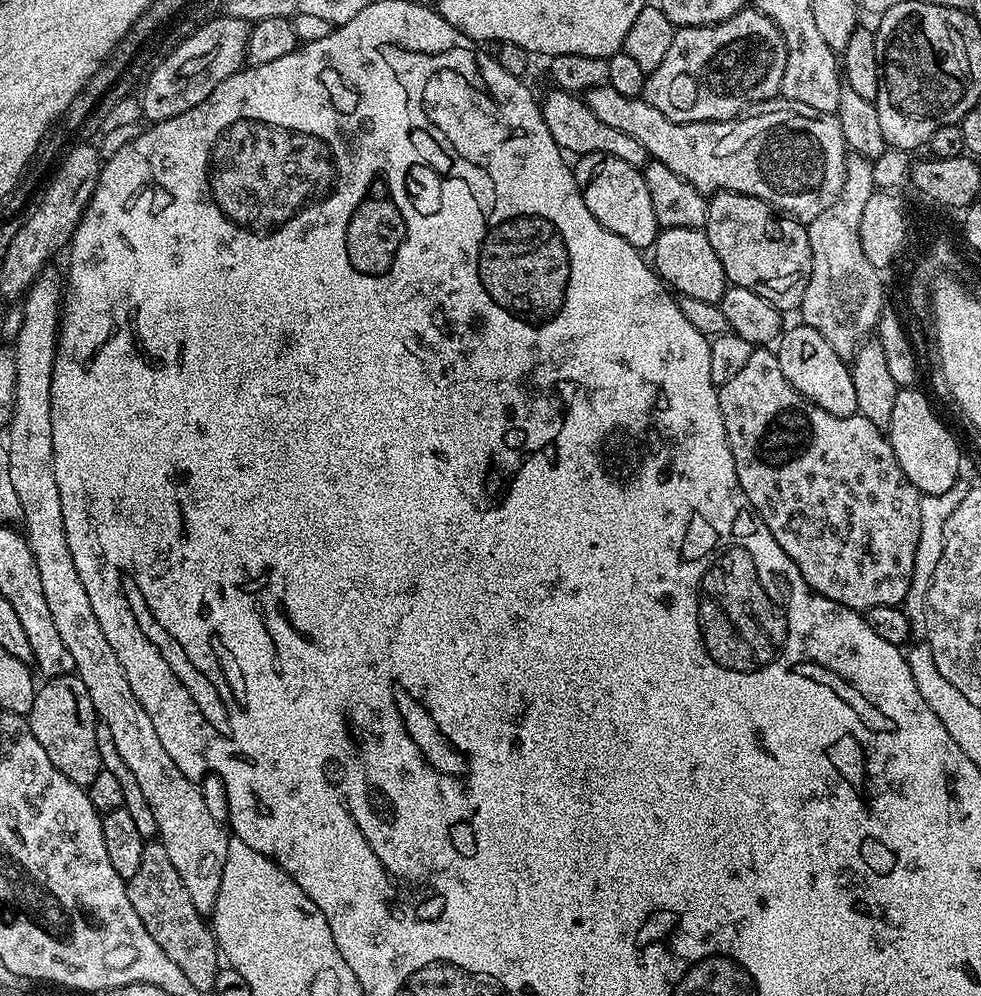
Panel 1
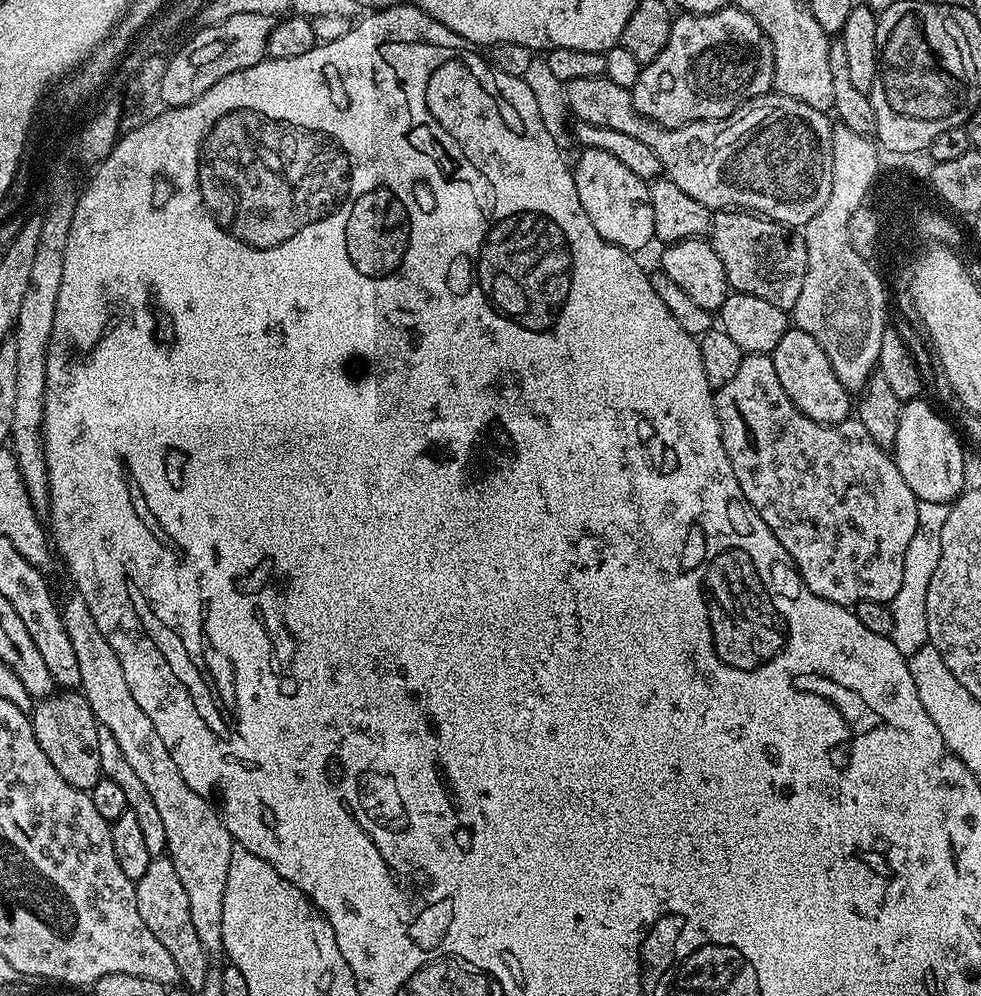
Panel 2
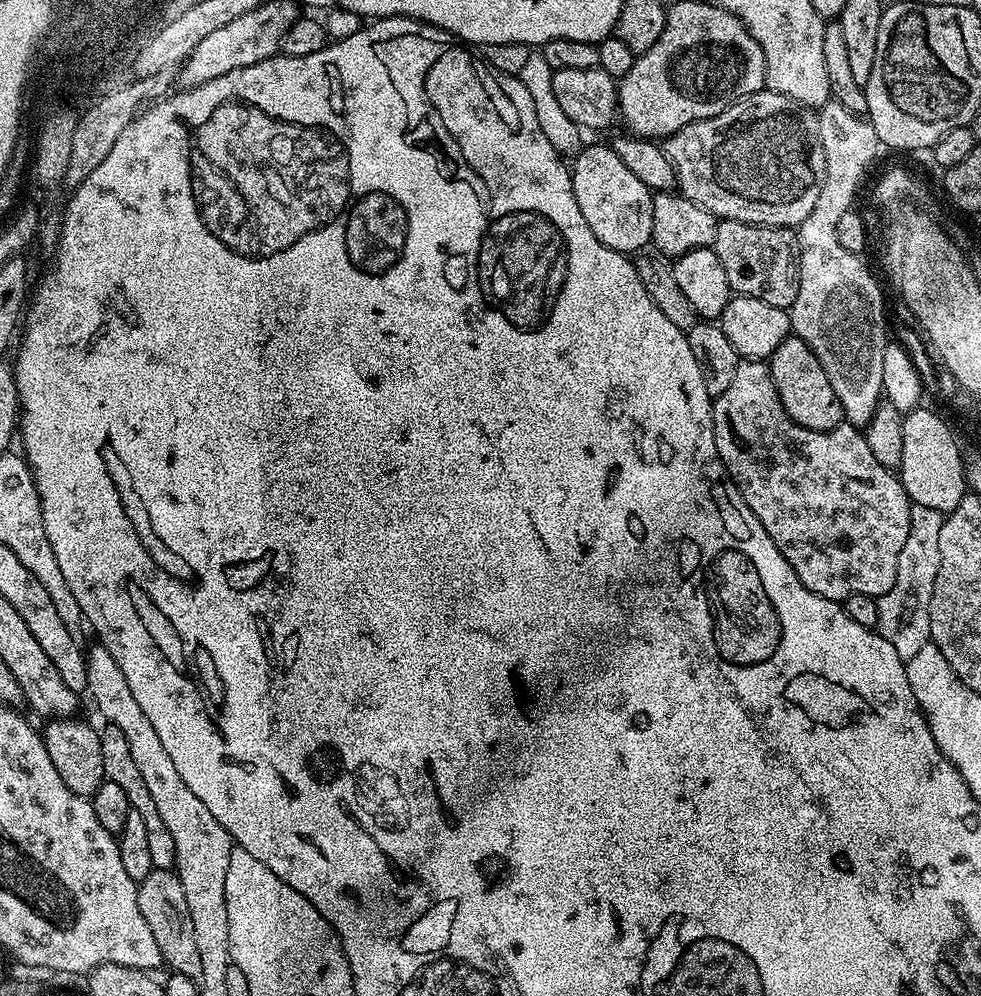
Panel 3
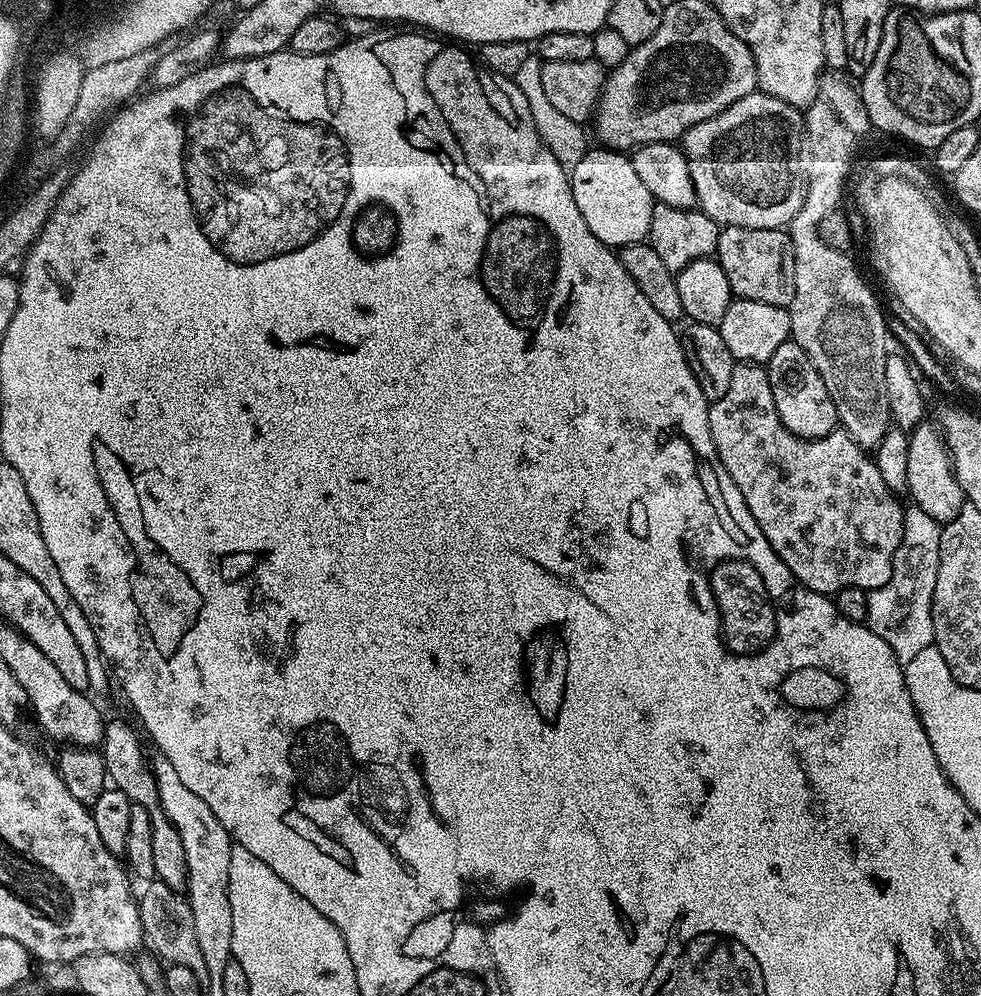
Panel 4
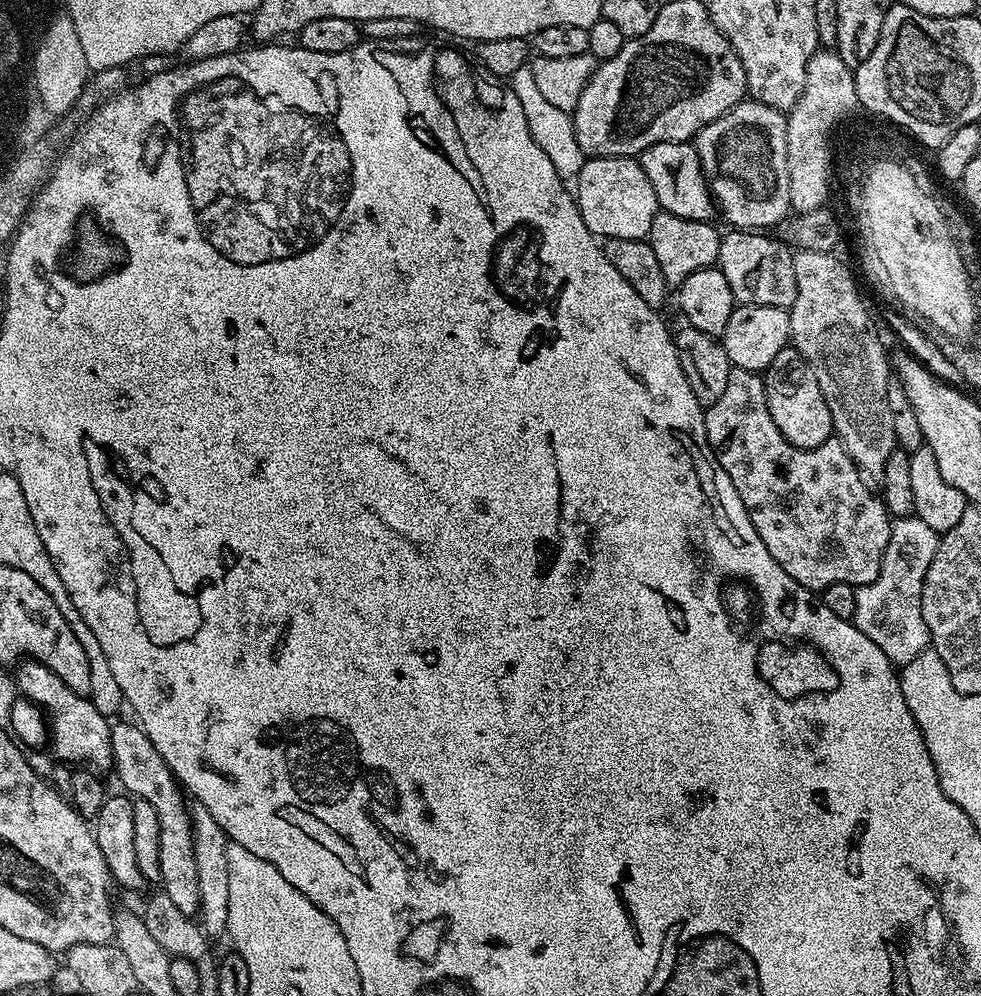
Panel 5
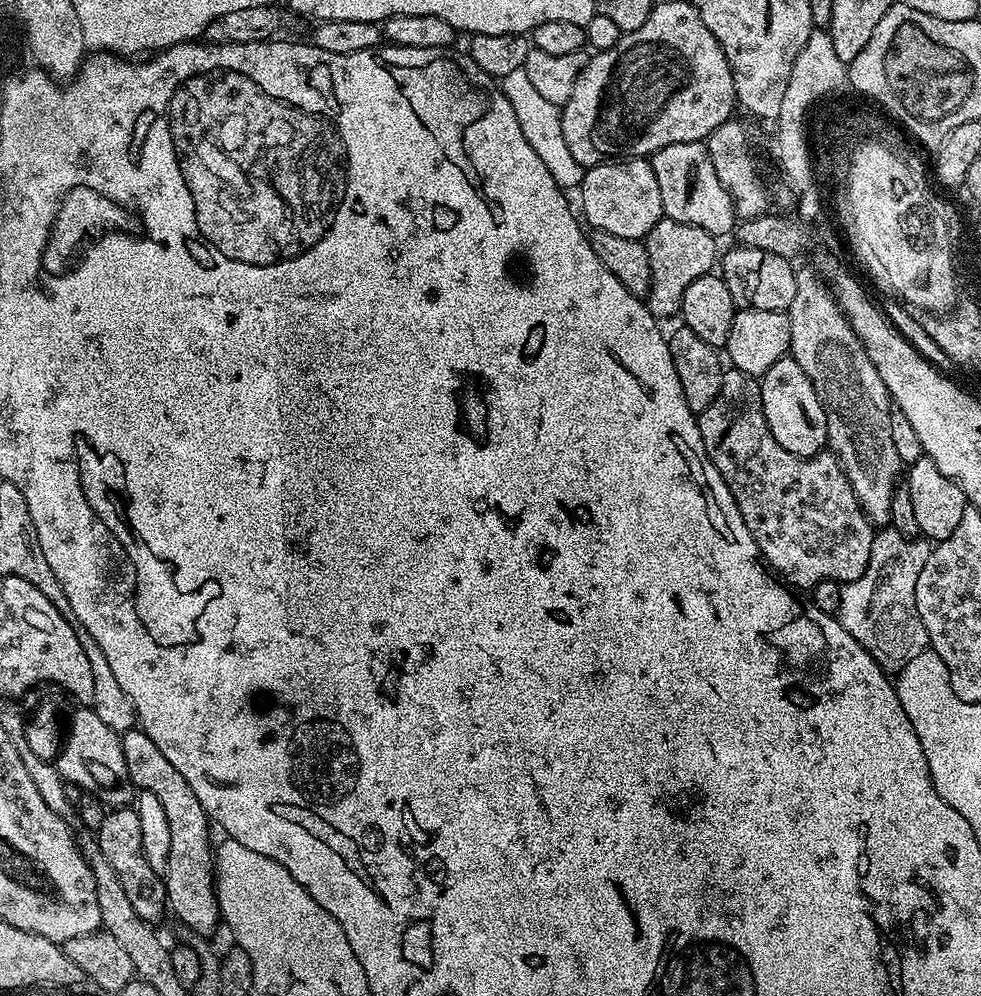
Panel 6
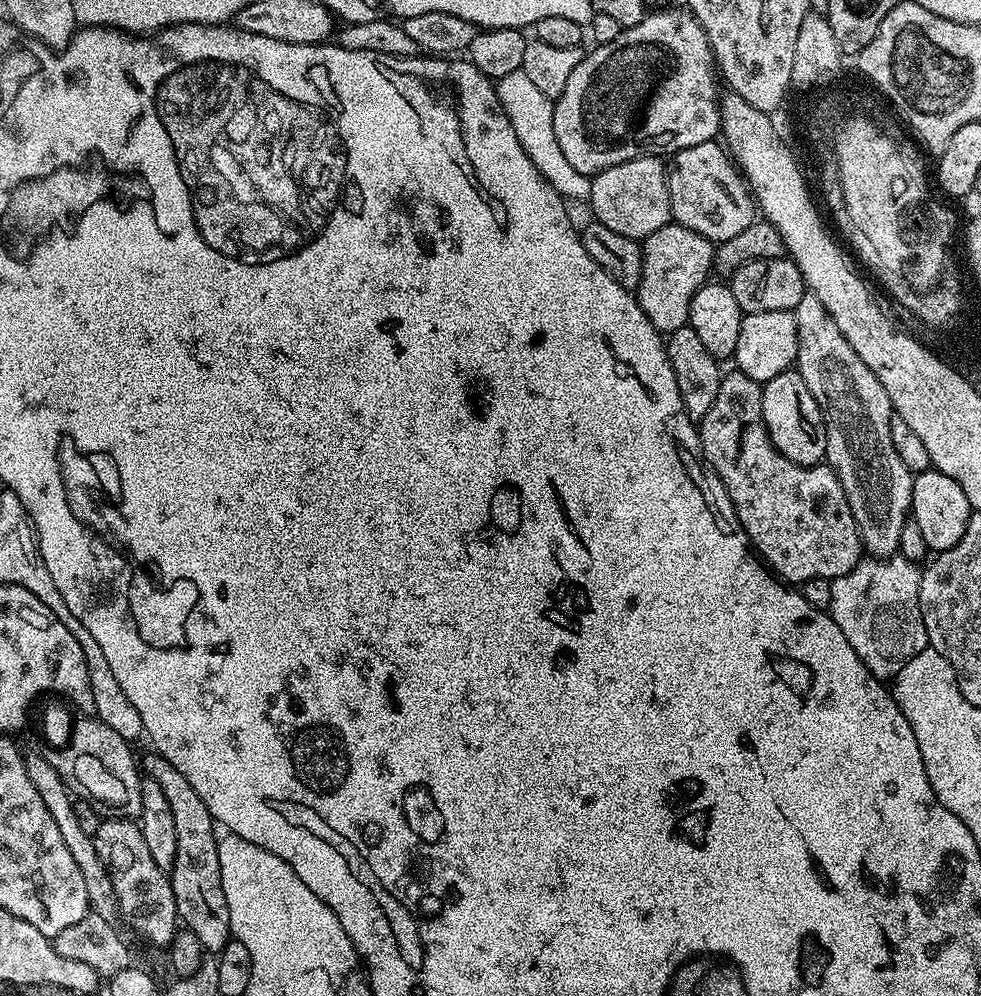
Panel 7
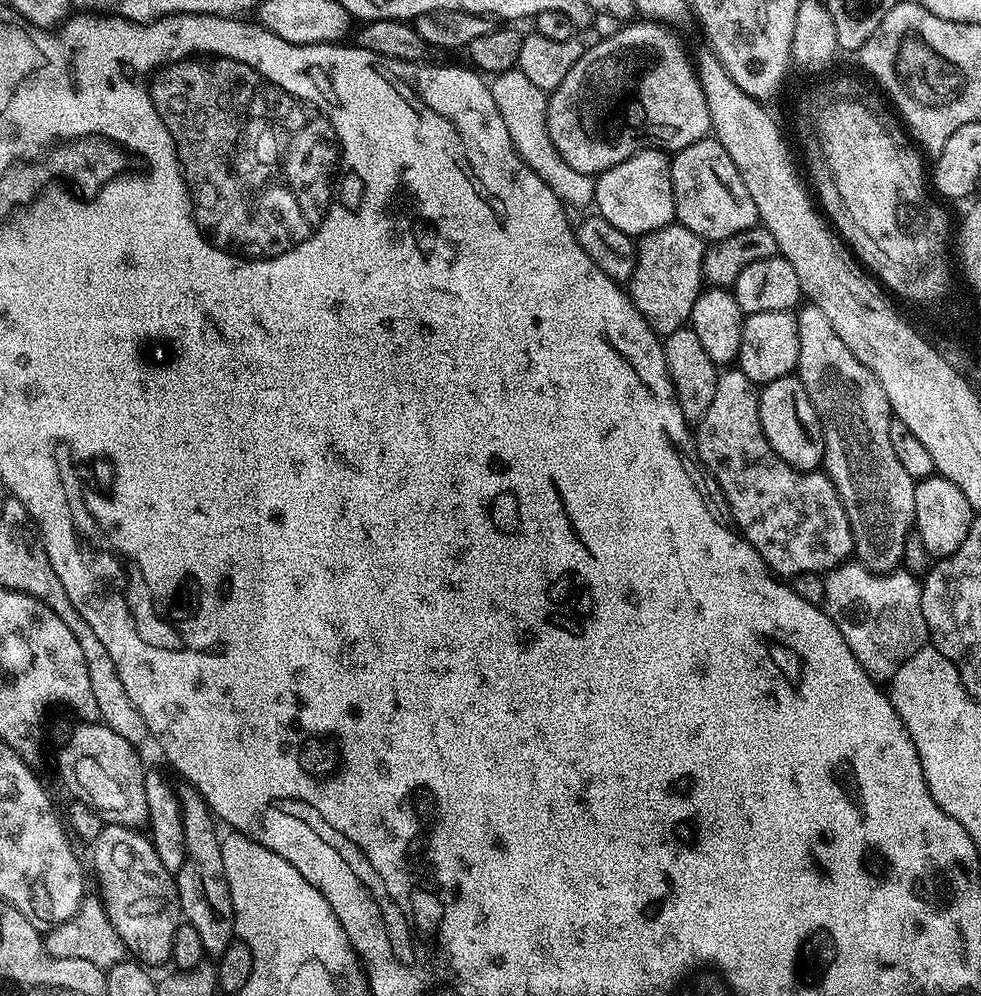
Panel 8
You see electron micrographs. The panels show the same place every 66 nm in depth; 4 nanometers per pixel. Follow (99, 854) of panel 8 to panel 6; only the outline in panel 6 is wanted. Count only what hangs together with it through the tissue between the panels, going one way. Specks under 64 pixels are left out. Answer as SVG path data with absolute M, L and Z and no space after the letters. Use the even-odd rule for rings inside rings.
M125 806L105 811L98 829L98 839L102 854L106 854L106 862L114 866L114 874L118 874L118 882L122 882L122 890L126 890L126 898L130 898L134 910L138 910L144 920L156 922L156 919L166 912L168 895L161 873L150 870L150 862L146 862L144 857L142 826L138 823L135 807Z

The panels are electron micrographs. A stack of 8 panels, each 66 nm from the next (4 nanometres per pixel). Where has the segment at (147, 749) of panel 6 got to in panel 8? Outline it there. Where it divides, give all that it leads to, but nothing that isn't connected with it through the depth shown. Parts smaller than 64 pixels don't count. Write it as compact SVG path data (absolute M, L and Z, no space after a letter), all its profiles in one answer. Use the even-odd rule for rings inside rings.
M184 782L179 786L181 788L177 787L175 793L176 799L180 801L180 817L184 827L184 861L179 872L175 873L174 876L176 893L180 899L180 910L183 919L190 926L194 926L194 930L198 930L198 935L202 938L205 957L219 958L222 954L226 954L226 946L232 944L236 927L234 926L234 906L232 905L226 874L222 866L221 837L219 835L215 836L218 824L212 815L212 809L208 807L208 803L200 797L199 792L191 784Z

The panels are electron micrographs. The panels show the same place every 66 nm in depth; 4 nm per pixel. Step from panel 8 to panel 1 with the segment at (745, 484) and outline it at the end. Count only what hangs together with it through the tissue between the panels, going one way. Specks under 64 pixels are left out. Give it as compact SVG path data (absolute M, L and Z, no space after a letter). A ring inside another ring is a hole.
M768 346L753 347L746 367L739 374L730 378L730 382L719 385L720 409L726 426L726 438L730 442L730 450L734 454L734 466L738 470L738 482L752 503L752 510L757 512L766 522L770 534L774 534L774 542L786 550L786 554L798 566L804 581L811 586L817 596L825 596L842 606L852 608L858 613L867 613L874 606L903 605L906 594L910 590L910 582L914 574L914 554L918 550L918 530L922 526L920 517L921 493L902 474L898 466L898 458L894 458L894 450L890 446L887 435L878 426L859 414L855 416L835 416L822 410L817 404L811 404L806 397L782 374L782 366L778 366L775 351Z

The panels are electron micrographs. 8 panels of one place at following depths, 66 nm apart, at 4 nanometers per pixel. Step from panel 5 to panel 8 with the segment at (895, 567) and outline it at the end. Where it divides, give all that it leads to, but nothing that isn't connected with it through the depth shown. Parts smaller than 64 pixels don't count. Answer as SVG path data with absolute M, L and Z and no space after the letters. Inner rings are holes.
M845 562L832 569L824 576L823 611L838 626L842 638L846 638L846 646L858 658L858 662L866 670L866 674L874 681L891 681L892 675L910 658L919 648L929 643L928 627L922 618L922 598L920 597L921 581L905 570L897 570L887 574L877 574L868 571L859 562Z

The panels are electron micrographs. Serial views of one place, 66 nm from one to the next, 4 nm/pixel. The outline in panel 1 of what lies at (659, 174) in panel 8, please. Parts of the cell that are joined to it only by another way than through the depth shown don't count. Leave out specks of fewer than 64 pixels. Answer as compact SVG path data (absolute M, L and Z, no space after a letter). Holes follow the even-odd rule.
M586 154L575 161L576 181L590 214L606 226L618 238L626 238L630 246L648 250L655 245L658 225L654 218L654 202L650 202L650 190L646 190L644 173L639 168L614 158L614 154Z

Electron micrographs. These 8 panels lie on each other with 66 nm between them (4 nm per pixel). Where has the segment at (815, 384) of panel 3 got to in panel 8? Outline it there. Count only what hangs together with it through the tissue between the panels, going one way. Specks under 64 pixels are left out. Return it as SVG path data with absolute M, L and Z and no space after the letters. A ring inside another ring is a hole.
M799 375L783 376L760 388L760 421L766 442L791 468L800 472L817 471L824 463L824 435L818 414L802 386Z

